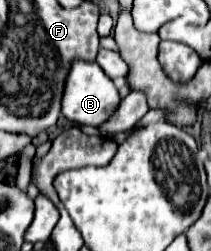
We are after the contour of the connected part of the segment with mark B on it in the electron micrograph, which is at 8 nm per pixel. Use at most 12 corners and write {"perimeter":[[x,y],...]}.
{"perimeter":[[74,61],[62,113],[100,127],[120,93],[98,63]]}

